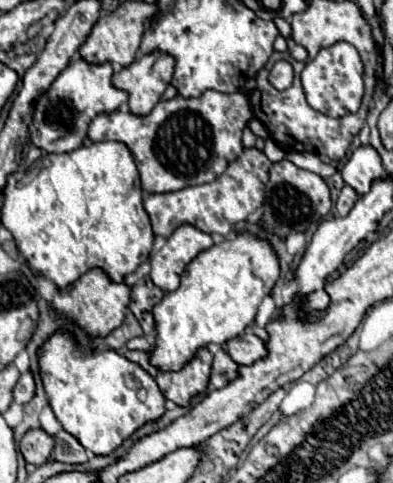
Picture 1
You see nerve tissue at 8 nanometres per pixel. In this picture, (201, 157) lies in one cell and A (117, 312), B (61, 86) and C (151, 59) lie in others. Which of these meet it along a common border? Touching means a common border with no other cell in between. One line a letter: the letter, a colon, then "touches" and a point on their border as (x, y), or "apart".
A: apart
B: touches (95, 117)
C: touches (142, 115)

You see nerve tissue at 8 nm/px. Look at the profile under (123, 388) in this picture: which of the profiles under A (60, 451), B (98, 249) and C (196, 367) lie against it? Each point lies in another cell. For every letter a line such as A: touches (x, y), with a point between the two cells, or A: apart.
A: touches (76, 439)
B: apart
C: touches (147, 372)

